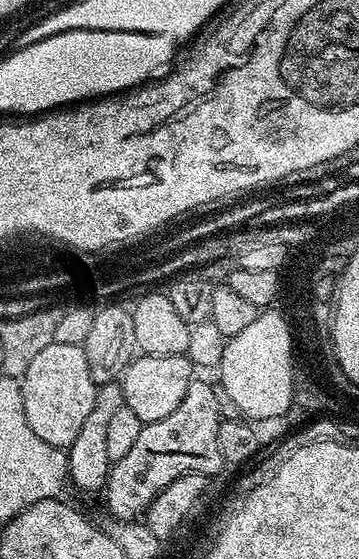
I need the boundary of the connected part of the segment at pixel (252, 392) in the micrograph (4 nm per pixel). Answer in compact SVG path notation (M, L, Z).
M264 309L257 314L254 321L250 321L250 325L246 325L246 329L242 329L242 333L231 336L225 342L222 361L218 368L218 374L220 374L218 383L225 387L231 400L238 405L242 415L249 420L263 421L268 418L278 418L284 407L292 402L293 369L290 367L288 339L289 334L285 330L284 320L276 318L270 309Z

